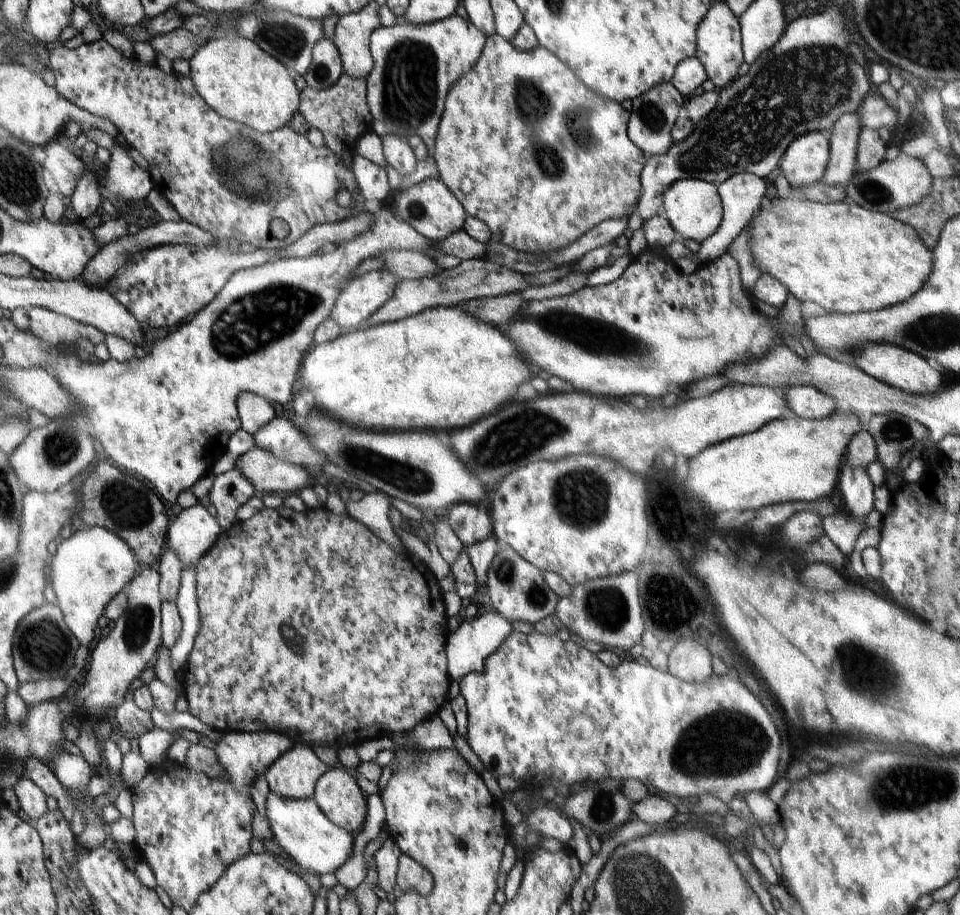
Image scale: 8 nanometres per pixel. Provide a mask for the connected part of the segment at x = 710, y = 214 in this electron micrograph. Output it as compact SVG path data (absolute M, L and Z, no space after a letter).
M680 179L663 192L661 214L670 221L680 238L696 240L701 244L718 230L722 222L723 206L717 186L700 179Z

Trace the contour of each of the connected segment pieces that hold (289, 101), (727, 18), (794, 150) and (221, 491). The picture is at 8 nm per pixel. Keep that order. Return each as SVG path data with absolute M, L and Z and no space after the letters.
M232 34L212 38L202 42L189 63L191 71L188 77L193 80L198 94L212 110L227 119L251 126L261 133L271 133L289 126L299 110L300 91L294 83L293 73L250 39Z
M716 1L715 4L710 5L704 20L699 22L696 40L695 56L704 65L708 79L717 86L718 90L723 89L738 76L738 67L745 62L742 55L739 20L727 3Z
M820 131L803 134L789 144L779 166L792 190L816 184L824 174L829 157L829 140Z
M231 469L225 473L215 476L212 488L209 490L209 498L212 506L217 510L217 521L223 530L228 530L233 522L236 522L235 514L239 508L254 496L255 488L248 479L240 474L238 469Z

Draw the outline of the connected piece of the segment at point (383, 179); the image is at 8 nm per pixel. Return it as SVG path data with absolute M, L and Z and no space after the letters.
M358 154L352 157L351 166L361 196L365 200L380 200L383 204L391 190L386 171Z

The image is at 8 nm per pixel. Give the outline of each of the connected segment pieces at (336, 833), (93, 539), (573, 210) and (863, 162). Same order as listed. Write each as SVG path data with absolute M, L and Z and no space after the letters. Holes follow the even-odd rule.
M270 791L266 797L265 816L279 846L284 848L289 858L307 871L317 875L332 874L354 852L355 834L330 822L313 798L284 798Z
M99 526L77 530L66 540L59 539L53 545L53 553L45 570L50 576L66 626L83 647L88 649L92 642L94 628L106 605L126 589L139 568L136 555L126 542Z
M495 32L493 35L487 36L482 54L475 62L475 65L466 74L463 74L448 91L445 109L439 122L433 156L437 164L437 170L440 173L440 181L458 199L458 202L464 207L468 215L479 218L486 223L486 226L490 229L492 240L525 253L547 253L548 251L564 248L571 242L577 241L578 238L586 234L591 228L598 226L602 221L630 217L632 212L635 212L635 206L641 193L640 175L646 160L644 159L643 150L640 150L628 138L627 124L630 120L630 115L631 112L626 111L621 103L590 90L574 74L574 71L570 70L569 66L566 66L566 63L563 63L546 48L538 46L534 50L521 51L511 41L507 41ZM580 108L584 108L588 116L596 117L596 122L600 124L600 128L610 126L612 134L610 136L600 136L600 132L598 132L596 140L592 140L594 144L580 146L572 138L570 128L566 124L568 114L576 112Z
M862 129L857 136L857 157L855 172L862 173L873 169L884 161L886 150L889 146L881 139L878 131Z

